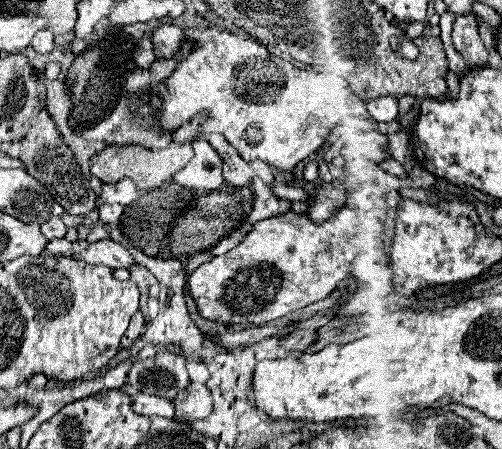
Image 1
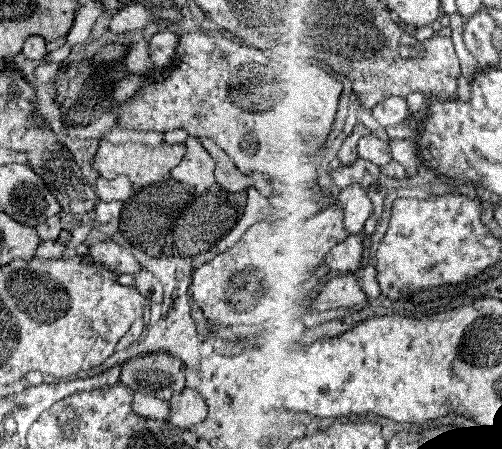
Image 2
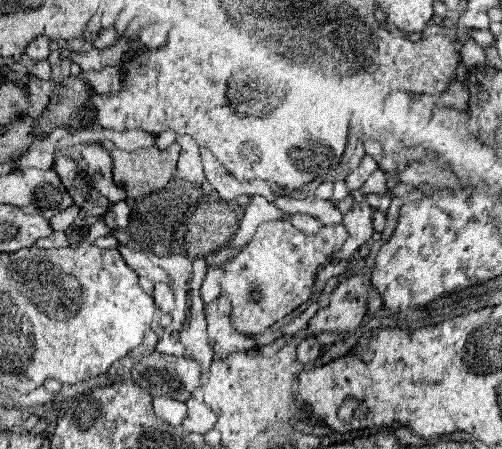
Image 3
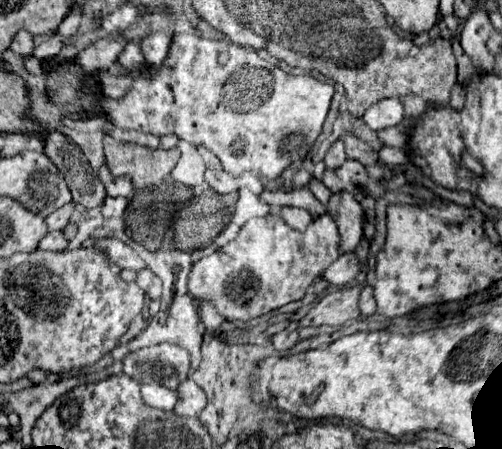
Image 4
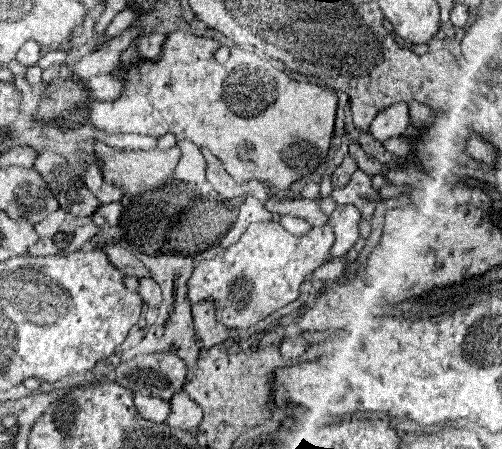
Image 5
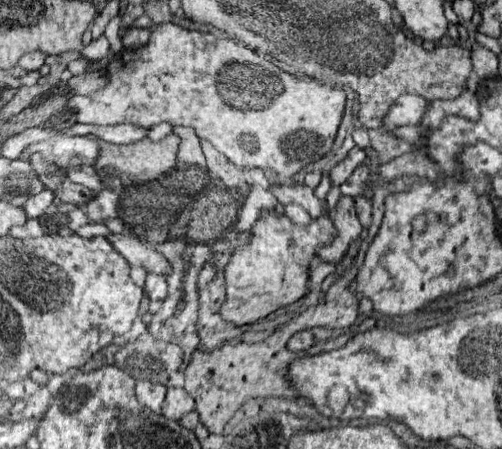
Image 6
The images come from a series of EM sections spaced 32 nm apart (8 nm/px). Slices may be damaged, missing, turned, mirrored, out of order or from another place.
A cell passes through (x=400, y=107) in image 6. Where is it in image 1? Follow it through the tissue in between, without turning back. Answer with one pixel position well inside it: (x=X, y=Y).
(x=384, y=109)

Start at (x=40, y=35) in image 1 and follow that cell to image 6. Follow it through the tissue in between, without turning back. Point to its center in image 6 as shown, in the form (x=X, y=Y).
(x=32, y=62)

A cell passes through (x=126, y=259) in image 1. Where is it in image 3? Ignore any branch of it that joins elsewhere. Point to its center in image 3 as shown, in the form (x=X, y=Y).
(x=141, y=264)

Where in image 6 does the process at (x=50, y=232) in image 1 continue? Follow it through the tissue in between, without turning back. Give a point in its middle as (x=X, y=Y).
(x=36, y=205)

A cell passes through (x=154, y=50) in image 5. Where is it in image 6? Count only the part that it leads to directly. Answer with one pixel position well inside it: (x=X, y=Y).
(x=133, y=38)

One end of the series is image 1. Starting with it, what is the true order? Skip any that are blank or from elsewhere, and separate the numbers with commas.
1, 2, 4, 5, 3, 6

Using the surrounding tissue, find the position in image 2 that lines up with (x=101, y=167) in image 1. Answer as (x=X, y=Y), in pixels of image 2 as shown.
(x=98, y=161)

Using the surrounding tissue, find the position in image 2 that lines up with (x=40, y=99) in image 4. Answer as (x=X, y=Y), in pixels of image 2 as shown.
(x=39, y=109)

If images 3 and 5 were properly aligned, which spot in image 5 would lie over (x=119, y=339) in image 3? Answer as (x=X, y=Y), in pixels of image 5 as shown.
(x=104, y=340)

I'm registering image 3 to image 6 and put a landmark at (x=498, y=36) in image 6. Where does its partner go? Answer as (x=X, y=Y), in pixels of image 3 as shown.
(x=484, y=25)

